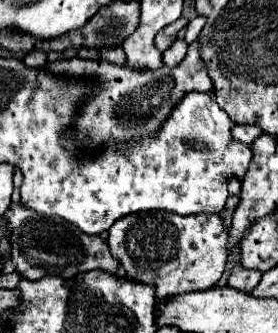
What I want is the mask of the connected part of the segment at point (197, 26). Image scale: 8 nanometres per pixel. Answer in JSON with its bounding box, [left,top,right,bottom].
[185,17,205,43]

